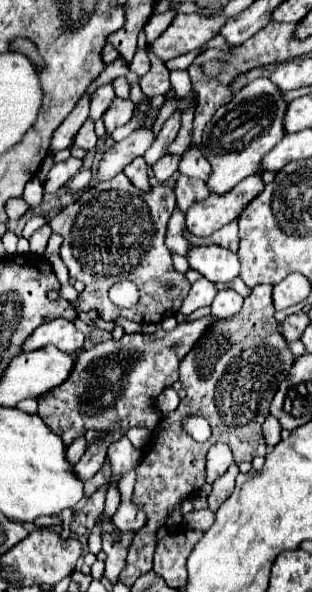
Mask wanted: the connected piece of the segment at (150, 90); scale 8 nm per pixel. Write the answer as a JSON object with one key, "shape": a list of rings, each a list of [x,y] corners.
{"shape":[[[150,50],[148,54],[150,54],[152,68],[150,68],[148,74],[144,74],[144,76],[140,78],[140,88],[142,88],[142,92],[144,92],[148,98],[152,98],[152,96],[168,96],[168,92],[172,90],[172,84],[170,84],[170,80],[168,80],[170,72],[168,72],[168,68],[164,66],[164,62],[162,62],[156,54],[152,54],[152,50]]]}

